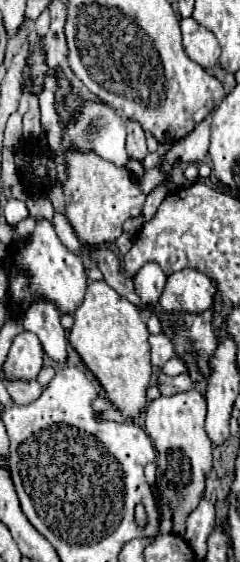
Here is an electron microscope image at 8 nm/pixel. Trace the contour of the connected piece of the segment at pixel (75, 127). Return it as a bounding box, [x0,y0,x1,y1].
[62,102,128,166]

